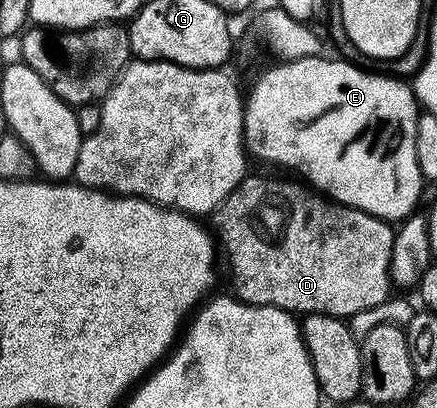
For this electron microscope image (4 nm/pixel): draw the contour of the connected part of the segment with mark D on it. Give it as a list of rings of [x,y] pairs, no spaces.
[[[245,174],[244,180],[226,197],[226,201],[214,212],[216,227],[214,235],[218,240],[221,252],[228,254],[228,271],[232,274],[231,294],[241,303],[249,303],[255,307],[277,307],[283,311],[306,315],[334,315],[337,317],[350,317],[354,313],[362,313],[362,309],[374,309],[374,305],[382,305],[393,294],[394,284],[390,277],[390,249],[394,227],[389,220],[379,219],[362,209],[354,209],[345,203],[337,203],[335,199],[305,185],[303,182],[291,183],[288,179],[267,179],[264,175]]]

